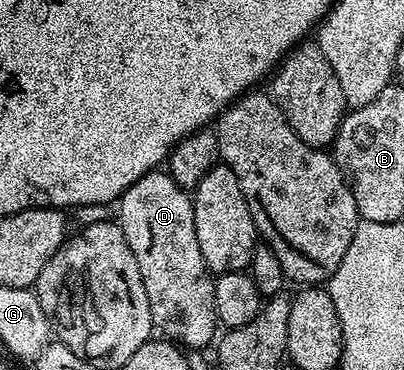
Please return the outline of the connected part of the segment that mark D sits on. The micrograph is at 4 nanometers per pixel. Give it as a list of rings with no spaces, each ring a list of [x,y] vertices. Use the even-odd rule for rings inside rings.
[[[155,169],[143,175],[129,186],[120,196],[117,207],[119,217],[117,223],[129,242],[130,250],[137,259],[140,267],[142,282],[145,285],[145,294],[148,295],[152,325],[164,337],[185,347],[203,348],[213,338],[217,321],[213,306],[214,279],[207,269],[207,263],[201,257],[197,243],[196,223],[193,222],[192,197],[181,188],[170,173],[162,169]]]

